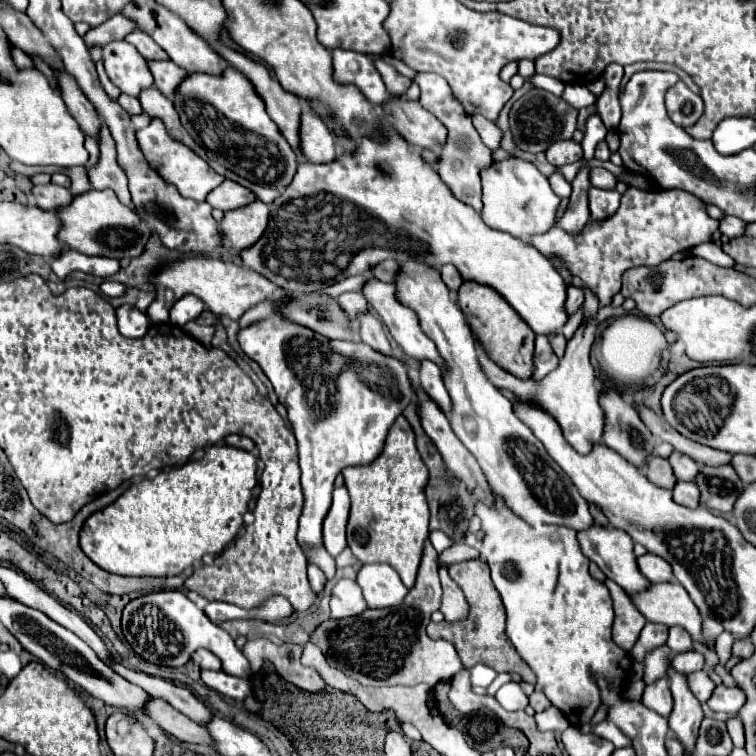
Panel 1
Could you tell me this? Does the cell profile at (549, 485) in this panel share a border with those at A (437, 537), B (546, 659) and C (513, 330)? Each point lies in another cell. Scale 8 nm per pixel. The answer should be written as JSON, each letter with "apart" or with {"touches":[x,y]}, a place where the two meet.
{"A":"apart","B":{"touches":[526,520]},"C":{"touches":[466,322]}}

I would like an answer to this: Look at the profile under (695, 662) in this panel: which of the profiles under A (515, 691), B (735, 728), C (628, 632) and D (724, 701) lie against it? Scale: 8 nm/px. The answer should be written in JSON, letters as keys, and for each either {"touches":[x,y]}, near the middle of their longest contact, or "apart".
{"A":"apart","B":"apart","C":"apart","D":"apart"}

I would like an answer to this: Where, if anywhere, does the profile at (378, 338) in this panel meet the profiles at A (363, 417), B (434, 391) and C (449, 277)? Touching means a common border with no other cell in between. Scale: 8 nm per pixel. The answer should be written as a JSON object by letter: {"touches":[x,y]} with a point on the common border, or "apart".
{"A":{"touches":[376,350]},"B":"apart","C":"apart"}

